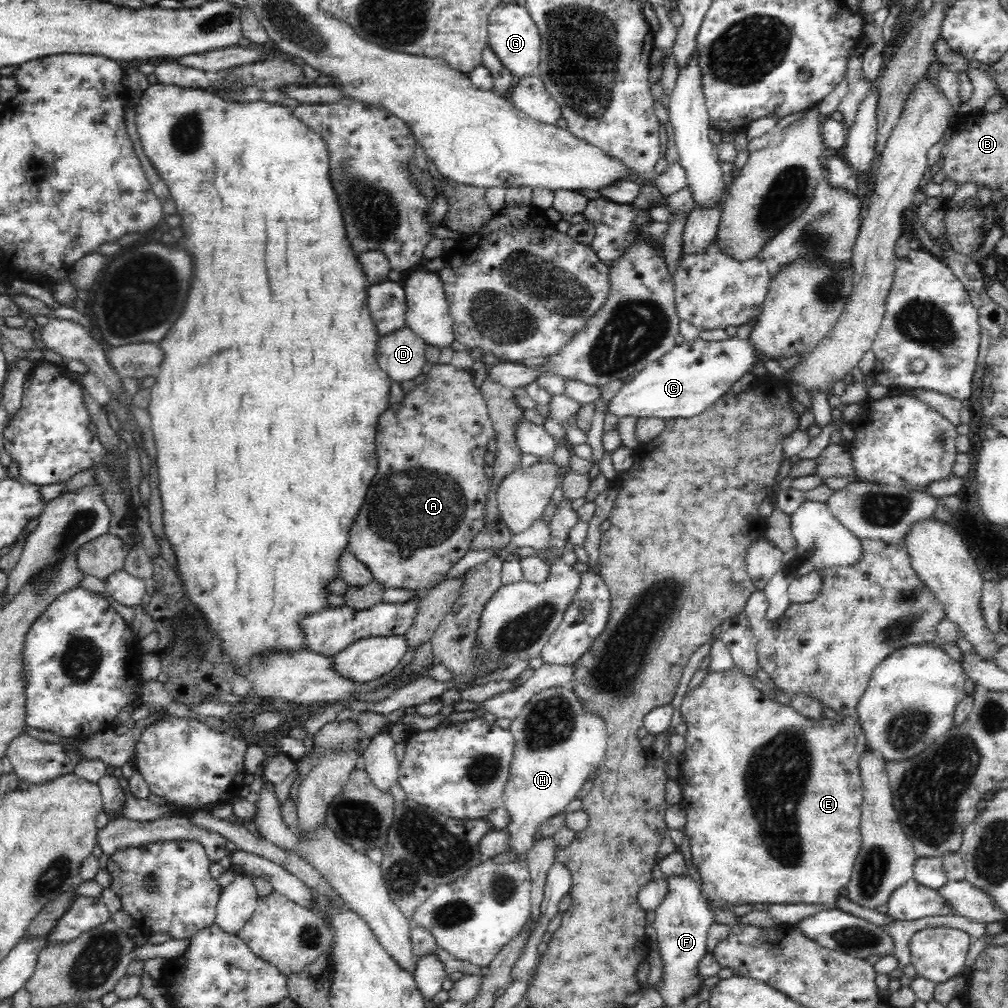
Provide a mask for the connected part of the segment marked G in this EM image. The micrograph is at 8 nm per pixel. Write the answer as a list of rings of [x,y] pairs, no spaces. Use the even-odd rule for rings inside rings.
[[[500,3],[489,14],[486,27],[486,44],[492,48],[498,60],[507,68],[516,80],[538,72],[541,55],[541,33],[537,29],[527,8],[517,3]]]

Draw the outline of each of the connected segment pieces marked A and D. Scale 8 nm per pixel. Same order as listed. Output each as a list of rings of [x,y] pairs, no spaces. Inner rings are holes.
[[[451,362],[435,364],[428,373],[425,383],[416,386],[414,392],[405,394],[401,403],[392,404],[391,408],[378,420],[378,428],[375,433],[375,448],[378,451],[378,474],[374,476],[372,486],[368,488],[366,504],[355,518],[350,528],[350,540],[347,548],[352,554],[370,569],[376,581],[387,588],[398,588],[400,590],[423,590],[434,588],[440,581],[446,579],[450,570],[458,564],[460,558],[464,558],[470,552],[472,540],[480,534],[483,528],[483,516],[485,514],[485,502],[489,491],[488,476],[484,473],[484,453],[487,450],[486,443],[490,438],[496,436],[493,423],[489,419],[482,393],[476,389],[473,383],[473,373],[467,369],[458,369]]]
[[[410,328],[379,337],[377,344],[377,363],[389,376],[391,382],[414,381],[422,374],[426,362],[426,341]]]

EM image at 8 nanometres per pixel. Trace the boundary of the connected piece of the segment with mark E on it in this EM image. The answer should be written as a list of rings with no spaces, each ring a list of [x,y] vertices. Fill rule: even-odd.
[[[736,667],[710,672],[698,688],[690,689],[680,704],[680,716],[686,730],[683,737],[686,750],[678,758],[678,775],[676,781],[683,790],[681,805],[685,814],[685,835],[690,842],[691,862],[700,876],[701,897],[714,915],[715,910],[727,910],[730,906],[740,904],[822,904],[827,909],[836,908],[836,899],[853,869],[857,854],[861,849],[861,808],[863,804],[862,777],[859,774],[860,758],[866,752],[867,738],[852,717],[842,715],[842,721],[831,719],[810,719],[802,716],[792,706],[772,701],[767,694],[761,694],[753,682],[741,674]]]

